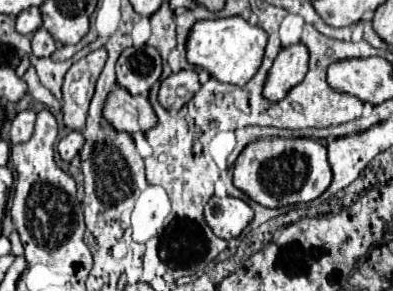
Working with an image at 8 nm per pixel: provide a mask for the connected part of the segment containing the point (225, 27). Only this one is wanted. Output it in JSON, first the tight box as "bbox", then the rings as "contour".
{"bbox":[185,16,267,86],"contour":[[[241,16],[199,20],[191,26],[191,32],[185,42],[187,62],[207,70],[215,80],[225,84],[243,86],[257,72],[263,52],[267,46],[267,32],[261,26],[253,26]]]}

